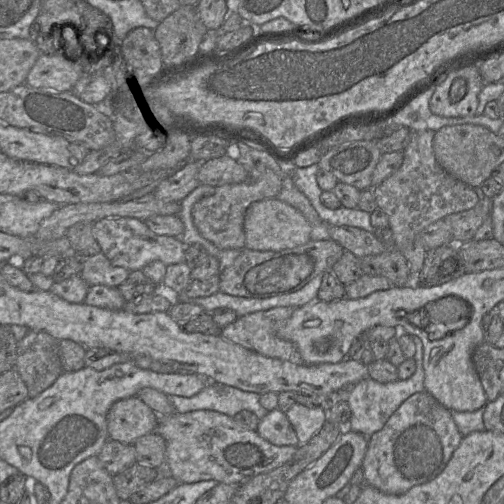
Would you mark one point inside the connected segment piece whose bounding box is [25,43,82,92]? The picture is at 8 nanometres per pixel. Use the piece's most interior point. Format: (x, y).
(56, 72)

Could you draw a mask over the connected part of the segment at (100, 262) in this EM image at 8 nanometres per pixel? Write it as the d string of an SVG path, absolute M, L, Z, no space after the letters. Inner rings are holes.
M102 253L83 258L80 271L81 278L89 285L104 285L118 287L126 281L130 271L118 266L113 266Z

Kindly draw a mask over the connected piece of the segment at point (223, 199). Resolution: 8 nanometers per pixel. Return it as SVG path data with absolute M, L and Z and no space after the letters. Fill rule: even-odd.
M272 170L250 172L250 179L246 182L215 188L214 194L200 199L193 206L194 225L201 236L217 248L242 250L246 247L244 219L248 207L256 201L277 198L282 188L282 178Z

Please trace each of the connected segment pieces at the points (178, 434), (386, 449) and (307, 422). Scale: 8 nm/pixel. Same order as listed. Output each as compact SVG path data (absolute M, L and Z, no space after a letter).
M213 410L159 416L155 432L166 442L164 473L173 476L179 483L215 480L218 483L241 484L282 466L297 451L295 446L273 445L260 437L257 431L238 423L234 417Z
M426 391L415 393L400 405L381 430L368 437L368 448L361 466L365 485L385 494L401 495L414 486L427 483L443 471L462 438L449 409Z
M295 403L286 412L299 443L308 442L326 423L328 412L320 407L307 407Z

